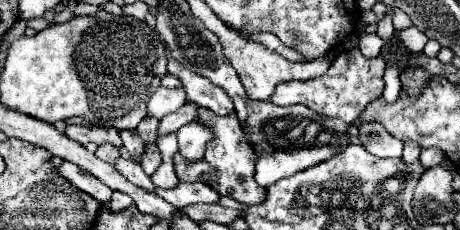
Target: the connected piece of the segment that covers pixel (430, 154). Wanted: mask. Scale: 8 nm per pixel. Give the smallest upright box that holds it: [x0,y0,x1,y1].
[420,148,444,168]

